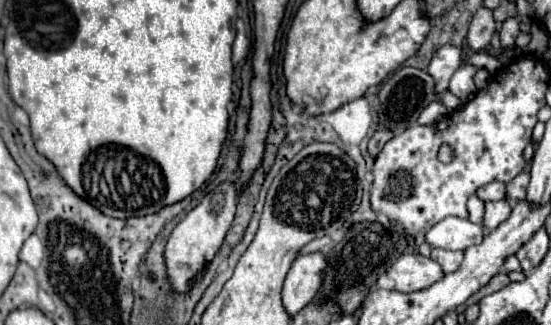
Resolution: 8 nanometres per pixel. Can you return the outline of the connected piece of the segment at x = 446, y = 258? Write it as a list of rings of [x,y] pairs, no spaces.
[[[438,248],[432,250],[432,260],[438,262],[446,274],[458,270],[458,264],[462,262],[462,256],[464,256],[462,252],[442,252]]]

